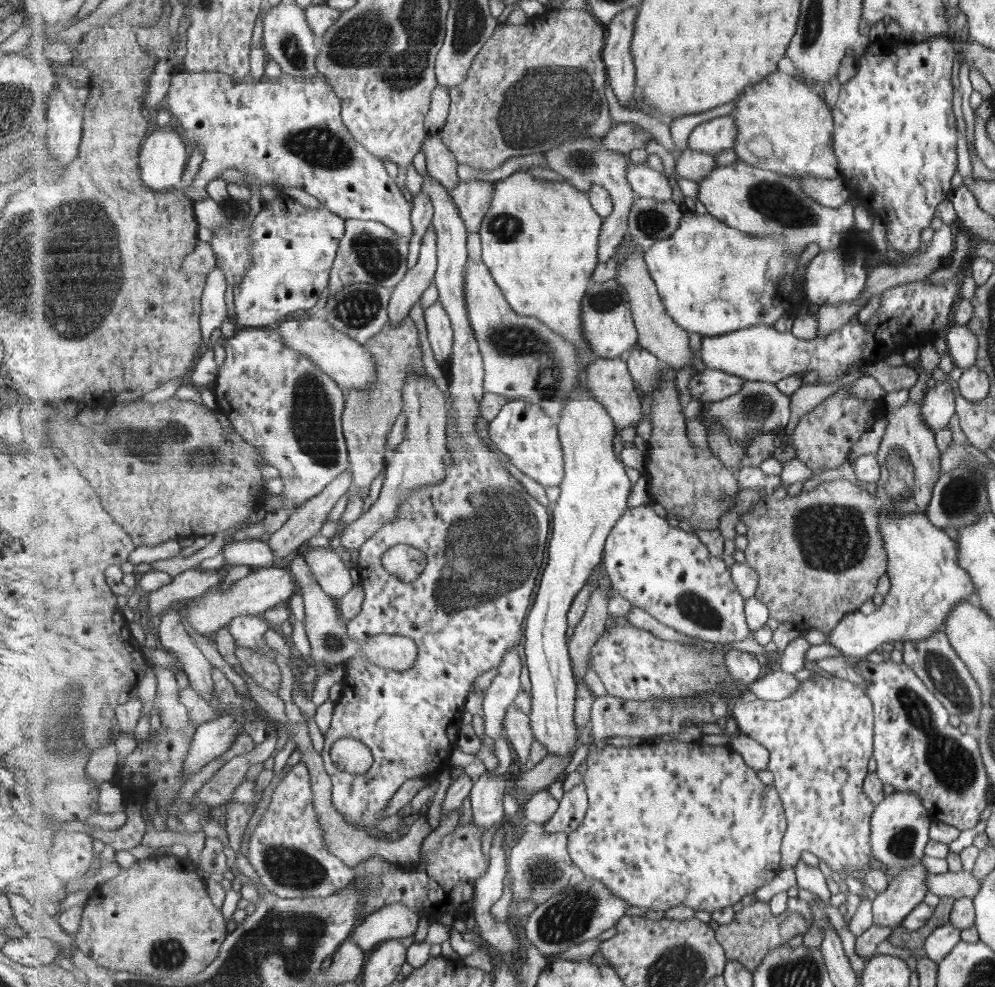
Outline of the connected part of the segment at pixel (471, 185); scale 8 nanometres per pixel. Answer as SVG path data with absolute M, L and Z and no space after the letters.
M475 181L460 182L450 195L459 207L461 218L471 234L480 232L482 222L491 206L494 183Z

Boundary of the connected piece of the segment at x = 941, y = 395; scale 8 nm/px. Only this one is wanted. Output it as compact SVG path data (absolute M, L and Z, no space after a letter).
M936 382L933 388L922 396L920 415L934 434L945 433L947 422L954 413L953 392L945 382Z

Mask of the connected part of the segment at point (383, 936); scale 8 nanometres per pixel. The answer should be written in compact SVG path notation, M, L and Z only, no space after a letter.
M406 904L387 905L363 920L349 939L355 939L363 950L372 952L384 941L413 936L419 928L419 918L420 914Z

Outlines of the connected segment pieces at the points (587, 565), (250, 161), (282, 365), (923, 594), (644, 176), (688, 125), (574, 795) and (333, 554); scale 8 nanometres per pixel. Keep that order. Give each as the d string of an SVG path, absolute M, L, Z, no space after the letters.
M589 364L584 366L584 372L581 375L581 383L579 385L573 386L574 392L570 394L570 401L567 406L563 409L562 417L557 420L558 427L560 430L560 439L564 450L564 461L566 475L564 481L560 484L560 496L554 504L554 509L552 510L552 522L553 522L553 536L549 539L549 562L546 562L545 570L542 570L541 583L538 586L537 598L534 599L533 609L529 612L528 618L526 619L526 630L524 632L524 652L525 652L525 665L529 670L529 676L531 680L531 710L530 710L530 720L533 726L533 733L536 740L540 742L546 750L547 754L556 754L556 756L570 756L573 752L577 752L577 744L579 744L579 730L576 725L576 702L578 693L578 680L573 668L572 656L569 654L569 646L567 643L567 626L568 626L568 615L572 610L573 602L577 599L577 595L588 586L589 578L595 570L595 566L601 564L601 560L604 560L605 545L608 541L608 536L612 533L613 527L620 521L620 518L627 512L628 500L632 494L631 480L625 472L625 465L619 461L617 454L615 454L615 440L616 434L618 433L618 426L614 421L612 415L605 408L603 402L599 402L592 394L591 390L588 390L589 386L587 384L585 370Z
M184 64L174 66L171 73L168 110L179 121L190 146L201 149L205 155L195 182L191 186L180 186L195 203L209 196L206 190L209 183L221 179L225 170L236 169L243 174L255 175L267 184L300 188L346 220L382 222L401 238L413 236L413 205L403 196L396 180L391 180L381 158L365 149L344 124L341 100L326 74L298 77L282 73L276 81L261 76L257 82L251 83L250 78L237 80L219 71L187 71Z
M277 327L268 328L247 328L237 329L235 335L231 338L221 340L224 344L226 357L223 364L220 366L220 373L215 380L215 388L213 394L215 395L217 407L220 412L225 414L231 422L231 426L248 442L251 443L255 449L259 450L266 462L280 471L279 478L283 480L284 489L279 494L285 498L283 508L288 508L295 511L303 503L309 499L315 498L320 492L323 492L329 484L337 480L341 474L345 473L350 468L350 458L348 453L348 444L346 443L346 436L344 435L344 426L342 423L342 414L346 407L346 393L338 386L338 383L331 378L325 371L321 370L308 355L299 354L293 350L291 346L287 346L286 342L280 336L280 331Z
M879 510L879 531L884 541L886 550L887 578L889 580L889 591L883 597L883 601L875 612L863 616L861 612L855 611L844 618L832 633L826 636L826 642L837 647L845 658L865 659L868 654L875 652L877 647L883 643L893 641L915 641L923 640L932 636L933 633L941 631L944 622L948 620L949 613L963 601L974 601L976 586L971 576L959 565L959 549L956 542L949 538L940 528L929 522L927 515L923 513L890 514Z
M633 164L629 166L629 183L638 197L655 199L667 202L678 199L676 186L671 178L663 172L657 172L646 164Z
M738 95L735 100L731 100L731 102L724 104L723 106L719 106L714 110L703 112L703 114L683 116L683 118L673 120L671 122L671 134L677 153L680 154L679 152L683 152L689 148L689 138L697 126L700 126L707 121L732 115L739 98L741 98L740 95Z
M580 784L563 794L558 811L548 823L545 823L546 831L549 834L575 832L585 820L588 808L589 797L586 786Z
M311 547L304 555L321 589L337 602L354 588L356 570L345 566L338 549Z

